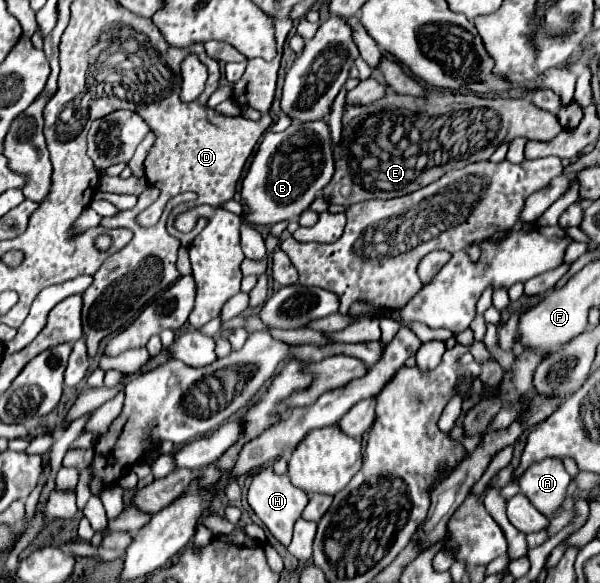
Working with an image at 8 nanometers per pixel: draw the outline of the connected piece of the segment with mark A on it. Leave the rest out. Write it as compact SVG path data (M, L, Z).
M546 458L532 464L524 476L516 482L522 488L522 494L548 518L552 518L568 498L570 474L564 470L562 462L556 458Z

